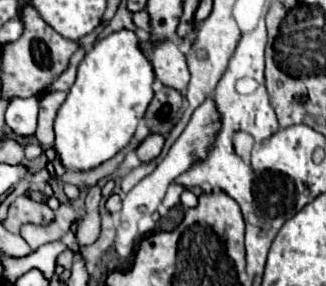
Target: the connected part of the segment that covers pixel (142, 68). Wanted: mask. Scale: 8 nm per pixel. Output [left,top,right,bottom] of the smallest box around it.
[55,29,155,171]

